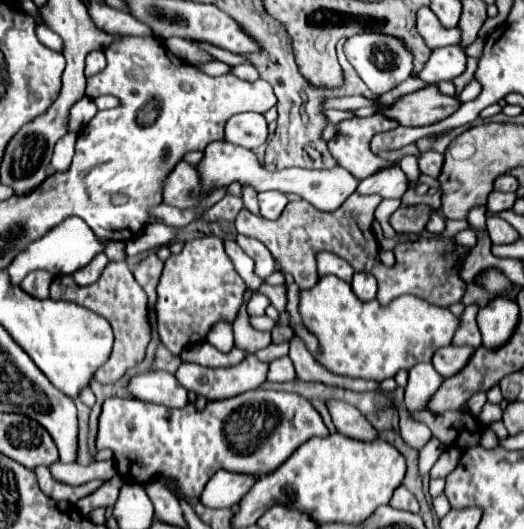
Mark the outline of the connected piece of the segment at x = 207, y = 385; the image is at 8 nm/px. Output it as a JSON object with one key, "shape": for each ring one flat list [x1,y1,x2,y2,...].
{"shape":[[248,355,242,363,226,369,210,369,196,363,182,363,176,371,176,379,188,391,204,395,206,399,228,399,244,391,258,389,266,383,268,363]]}

